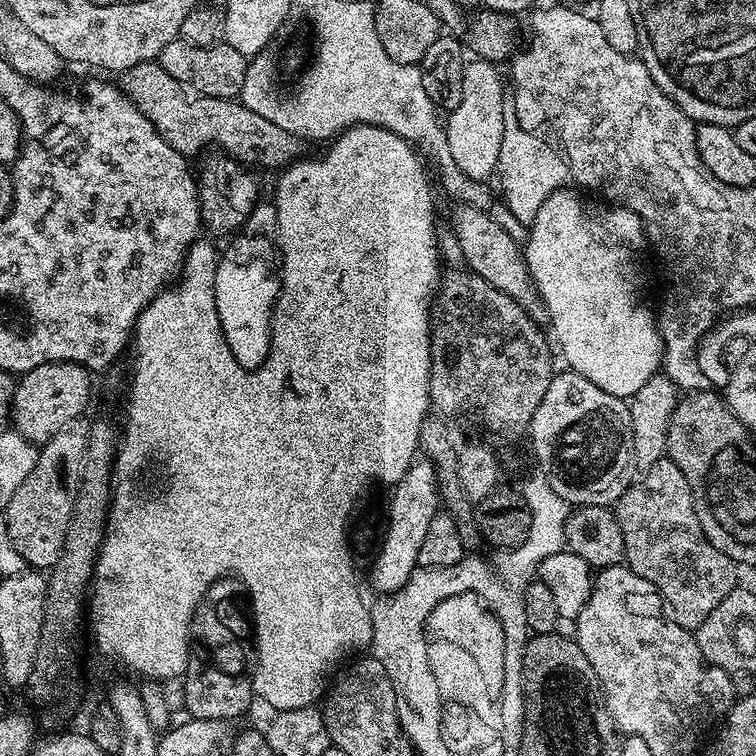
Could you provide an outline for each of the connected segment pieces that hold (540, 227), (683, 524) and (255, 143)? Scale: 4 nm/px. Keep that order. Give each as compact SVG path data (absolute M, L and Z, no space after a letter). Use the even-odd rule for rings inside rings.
M572 186L552 192L550 198L542 202L529 227L528 243L523 245L528 273L540 293L543 311L548 311L548 320L552 323L551 335L558 352L560 347L568 363L565 365L582 378L594 382L598 390L606 390L606 394L621 398L638 394L638 389L646 386L646 382L661 371L664 359L657 313L648 309L644 292L640 289L640 255L644 248L644 224L638 214L611 202L589 198Z
M670 459L654 462L654 466L643 469L642 475L633 479L629 488L616 501L614 511L622 530L626 567L638 574L638 578L646 578L646 582L656 587L659 599L664 599L672 607L670 619L675 624L689 630L700 628L702 622L710 618L710 610L714 610L714 606L718 606L718 602L722 602L730 590L737 588L738 565L735 560L719 552L706 538L694 510L694 498L690 482L686 482L686 474L682 474L682 470L678 470L678 466L674 466Z
M158 62L127 68L119 73L118 87L146 118L150 118L158 134L162 134L162 138L185 158L199 157L205 150L213 148L233 156L245 166L257 164L260 168L280 170L301 155L300 137L274 126L274 122L262 118L262 114L246 110L239 99L223 100L198 94L194 86L186 86L186 82L178 82L178 78L170 78Z

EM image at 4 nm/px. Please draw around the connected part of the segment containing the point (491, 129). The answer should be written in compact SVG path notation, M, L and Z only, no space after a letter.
M472 58L467 61L463 69L462 81L462 102L458 103L447 113L444 133L450 142L450 154L454 154L454 162L458 170L462 170L472 180L487 181L488 175L496 172L496 167L500 161L500 151L502 150L502 106L506 103L506 84L500 81L500 72L495 63L491 60L481 60Z

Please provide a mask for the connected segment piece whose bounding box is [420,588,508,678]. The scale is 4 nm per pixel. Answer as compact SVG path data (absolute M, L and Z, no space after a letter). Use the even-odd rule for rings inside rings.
M466 588L466 590L460 590L460 592L454 592L454 594L448 594L444 598L440 598L436 604L434 604L434 614L432 614L432 620L430 622L422 622L422 628L420 630L434 630L436 634L444 636L444 638L450 638L450 640L458 640L460 644L464 646L472 646L472 650L476 654L482 654L482 670L488 674L488 676L498 676L500 678L500 670L506 670L502 668L502 664L506 664L506 656L508 656L508 646L506 646L506 624L504 624L504 611L497 608L498 598L496 596L490 597L484 595L479 589Z

